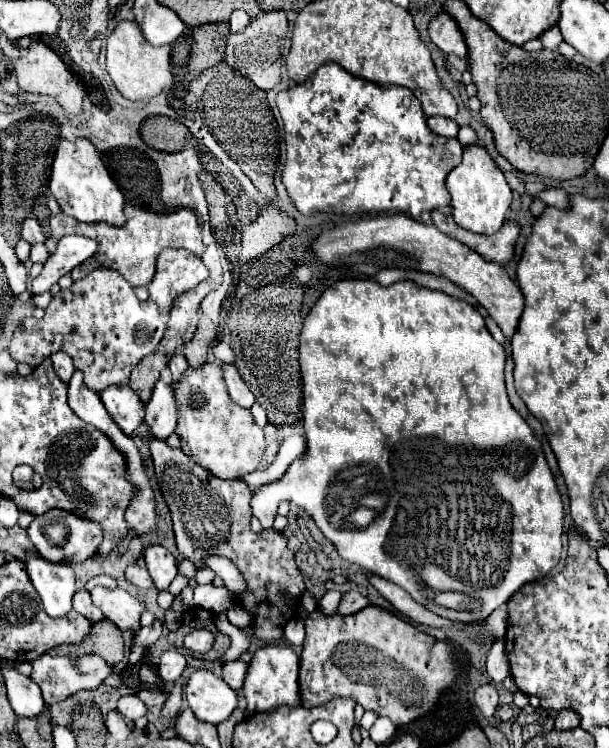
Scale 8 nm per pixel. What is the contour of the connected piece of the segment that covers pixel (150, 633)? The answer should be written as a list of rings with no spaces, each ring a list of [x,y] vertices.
[[[155,618],[155,622],[153,622],[151,626],[141,628],[139,634],[137,634],[137,638],[135,638],[133,650],[131,650],[131,654],[129,654],[129,664],[139,662],[139,660],[147,654],[147,648],[151,648],[151,646],[157,642],[157,638],[161,636],[161,632],[163,632],[163,624],[161,624],[161,620],[157,620],[157,618]]]

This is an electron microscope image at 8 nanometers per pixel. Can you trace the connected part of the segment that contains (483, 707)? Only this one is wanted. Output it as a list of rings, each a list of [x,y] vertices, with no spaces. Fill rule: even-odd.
[[[493,684],[479,686],[479,688],[475,690],[475,704],[477,704],[477,708],[481,710],[483,716],[491,718],[491,716],[497,712],[497,706],[499,706],[495,686],[493,686]]]

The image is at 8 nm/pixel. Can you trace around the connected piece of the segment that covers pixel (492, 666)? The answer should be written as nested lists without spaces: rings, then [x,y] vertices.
[[[495,640],[487,652],[487,674],[493,678],[493,682],[503,682],[503,678],[509,676],[509,660],[503,640]]]

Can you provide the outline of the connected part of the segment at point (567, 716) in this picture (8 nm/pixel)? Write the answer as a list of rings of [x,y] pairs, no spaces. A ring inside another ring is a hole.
[[[561,710],[555,718],[555,730],[571,730],[579,726],[579,714],[573,710]]]

